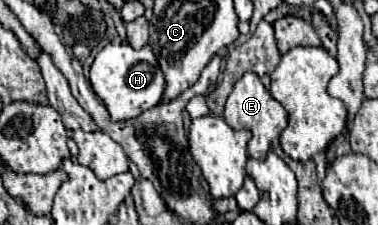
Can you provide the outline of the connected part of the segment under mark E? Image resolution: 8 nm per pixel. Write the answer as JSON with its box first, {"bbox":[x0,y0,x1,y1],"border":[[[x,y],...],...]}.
{"bbox":[223,72,287,160],"border":[[[247,72],[235,82],[235,86],[233,86],[233,90],[231,90],[229,98],[227,98],[223,118],[235,130],[247,128],[247,130],[253,132],[253,138],[249,140],[247,150],[249,150],[249,156],[257,158],[257,160],[263,160],[263,156],[271,148],[271,142],[275,142],[279,138],[279,134],[287,128],[285,108],[269,94],[269,90],[261,84],[261,80],[259,80],[259,76],[255,72]]]}

